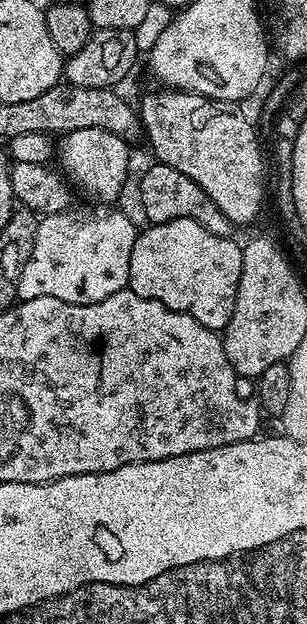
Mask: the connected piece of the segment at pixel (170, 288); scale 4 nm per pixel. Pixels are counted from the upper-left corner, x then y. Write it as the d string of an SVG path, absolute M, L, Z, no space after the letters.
M180 218L163 224L150 224L135 235L128 288L140 294L140 298L159 300L164 306L188 314L206 328L221 333L232 318L241 269L242 244L239 241L234 241L230 236L212 234L212 230L200 226L200 222L195 220Z

